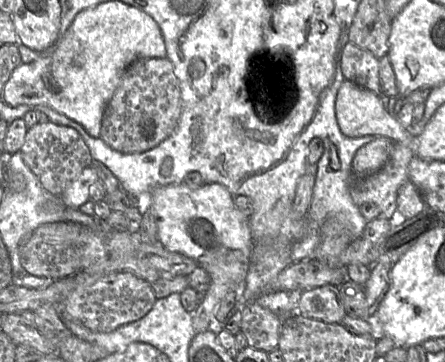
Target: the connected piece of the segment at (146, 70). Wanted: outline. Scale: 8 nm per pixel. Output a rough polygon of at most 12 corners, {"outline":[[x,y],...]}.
{"outline":[[167,57],[128,66],[100,138],[142,153],[172,134],[180,86]]}

